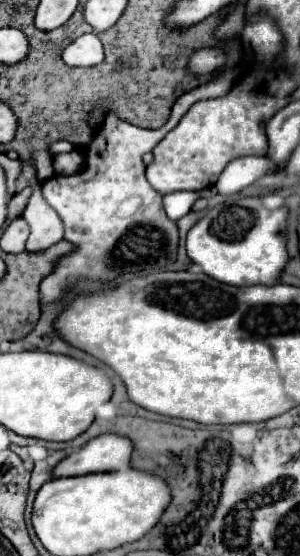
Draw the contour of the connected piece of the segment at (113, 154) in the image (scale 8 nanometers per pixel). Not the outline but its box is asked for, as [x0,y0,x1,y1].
[42,72,234,284]

